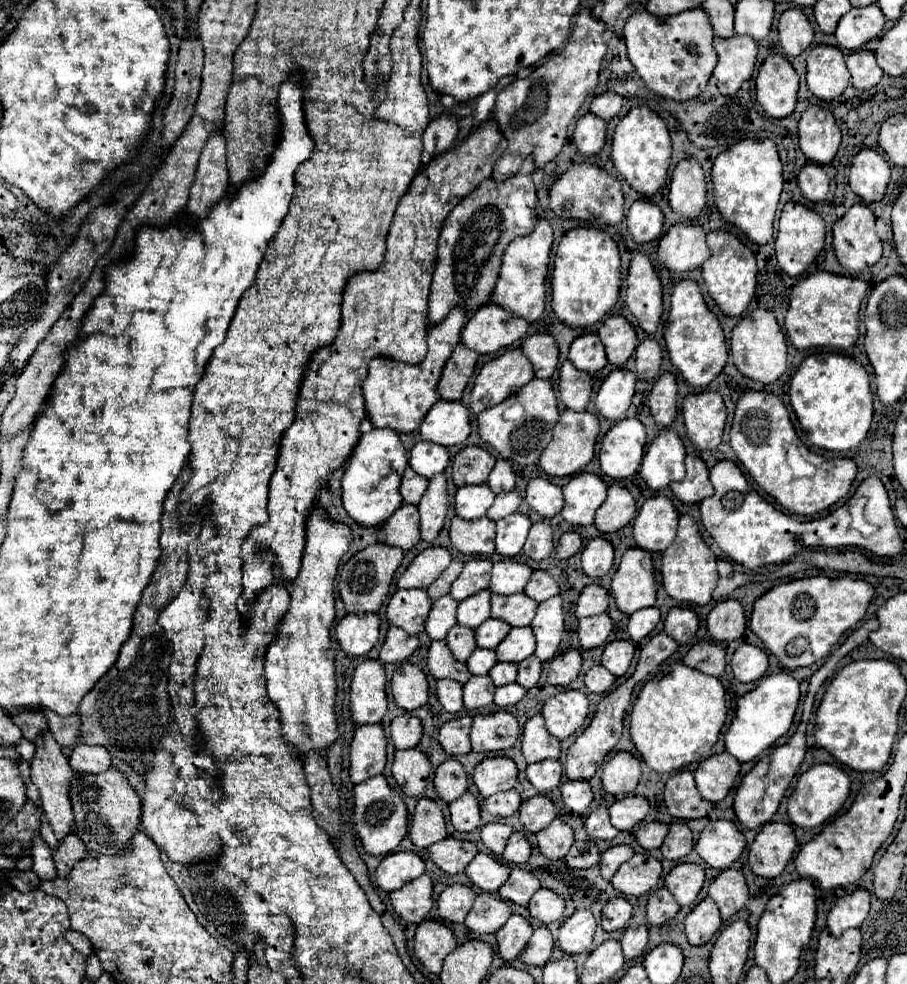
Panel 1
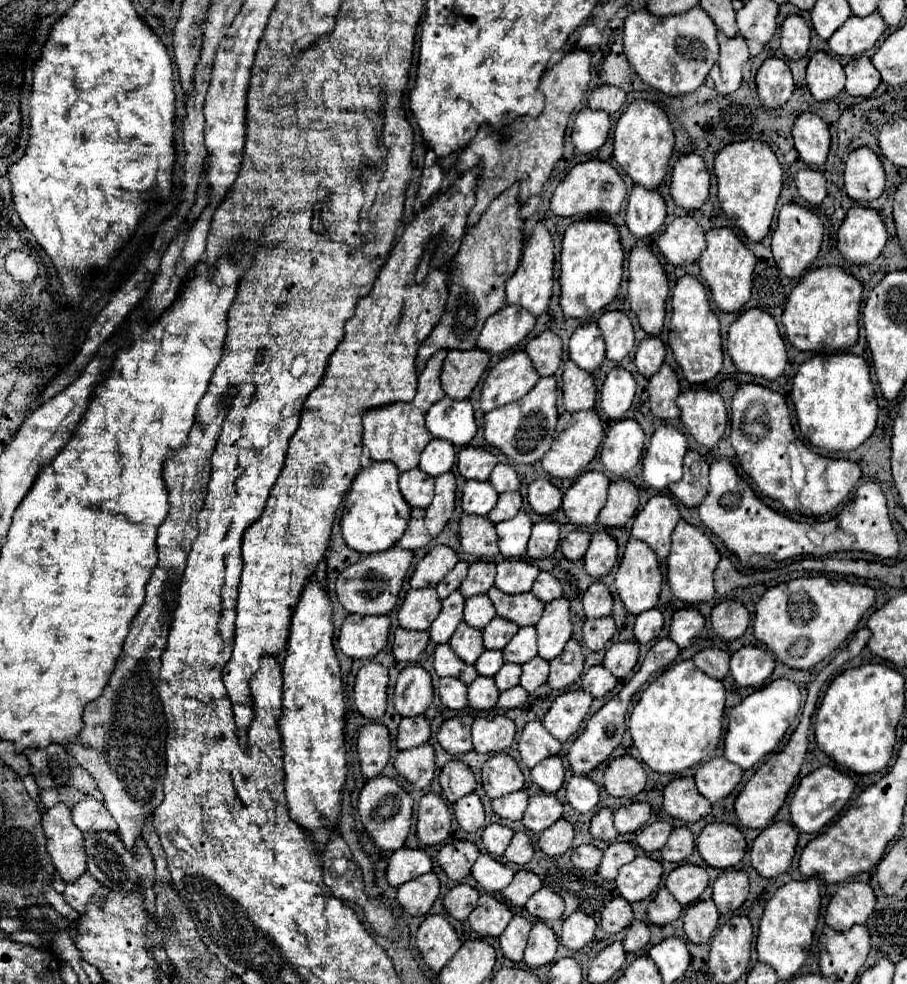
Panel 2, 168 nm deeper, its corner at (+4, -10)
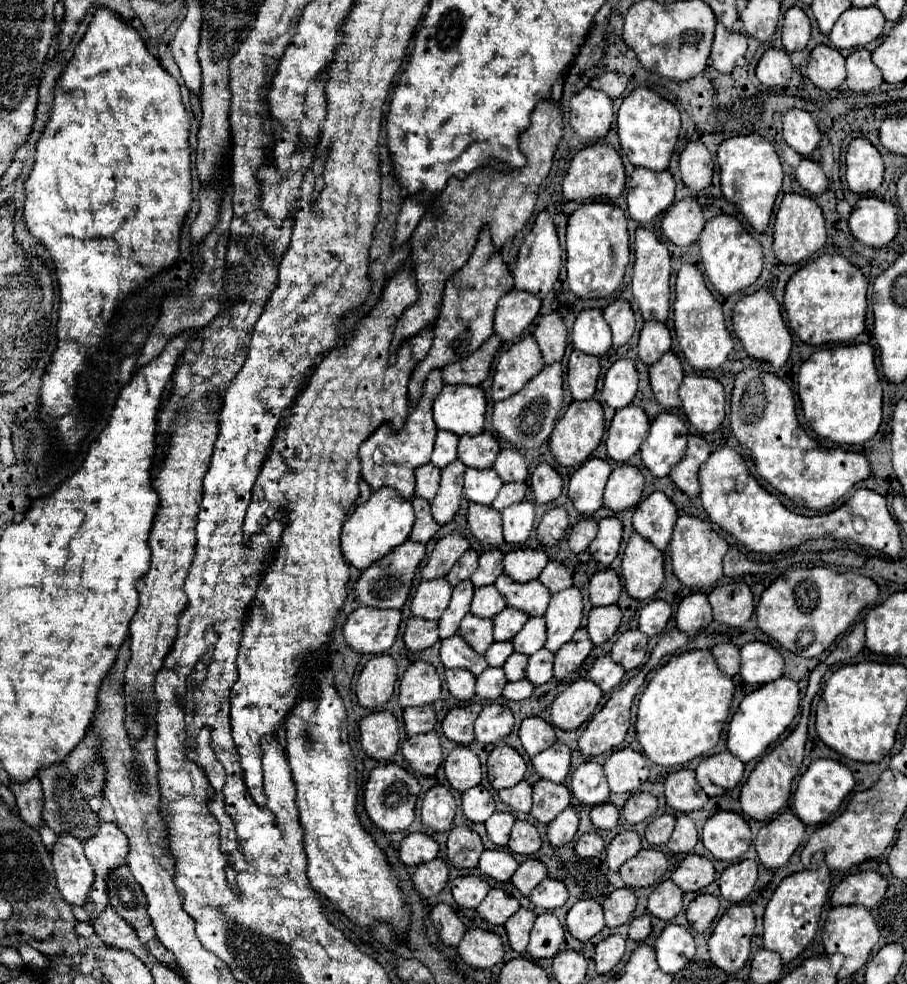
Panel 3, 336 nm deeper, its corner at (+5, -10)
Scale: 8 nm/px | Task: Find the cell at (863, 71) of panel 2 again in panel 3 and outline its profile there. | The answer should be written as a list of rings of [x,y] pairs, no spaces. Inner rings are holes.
[[[856,49],[846,57],[846,85],[852,91],[870,91],[882,85],[882,71],[872,63],[868,49]]]

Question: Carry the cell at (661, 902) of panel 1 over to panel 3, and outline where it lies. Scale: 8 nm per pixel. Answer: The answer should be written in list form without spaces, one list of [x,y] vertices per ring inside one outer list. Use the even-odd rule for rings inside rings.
[[[662,881],[648,897],[648,913],[662,921],[674,919],[676,913],[682,909],[682,895],[682,889],[674,881]]]

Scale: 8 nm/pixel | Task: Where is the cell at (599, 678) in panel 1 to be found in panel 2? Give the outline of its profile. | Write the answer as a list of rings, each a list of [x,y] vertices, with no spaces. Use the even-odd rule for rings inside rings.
[[[595,665],[583,675],[581,685],[589,695],[605,697],[617,685],[617,679],[603,665]]]

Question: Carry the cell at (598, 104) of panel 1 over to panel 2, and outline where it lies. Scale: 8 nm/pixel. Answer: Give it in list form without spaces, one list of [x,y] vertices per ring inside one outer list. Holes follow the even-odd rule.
[[[605,85],[605,87],[599,87],[599,89],[591,91],[587,105],[589,105],[591,109],[601,109],[601,111],[613,115],[613,113],[619,111],[619,107],[623,105],[625,97],[627,97],[627,95],[625,95],[623,89]]]

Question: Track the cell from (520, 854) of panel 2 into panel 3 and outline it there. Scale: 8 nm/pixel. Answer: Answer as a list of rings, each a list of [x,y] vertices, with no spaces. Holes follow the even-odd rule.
[[[518,819],[510,833],[510,841],[508,841],[510,851],[516,855],[532,855],[540,849],[540,845],[542,845],[542,837],[540,837],[534,821]]]

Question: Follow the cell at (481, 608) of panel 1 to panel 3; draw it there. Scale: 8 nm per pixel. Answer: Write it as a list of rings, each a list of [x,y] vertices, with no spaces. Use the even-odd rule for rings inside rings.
[[[492,585],[486,587],[478,587],[474,591],[474,599],[472,599],[472,613],[478,617],[494,617],[498,615],[502,609],[506,607],[504,597],[498,593],[498,589],[494,589]]]

